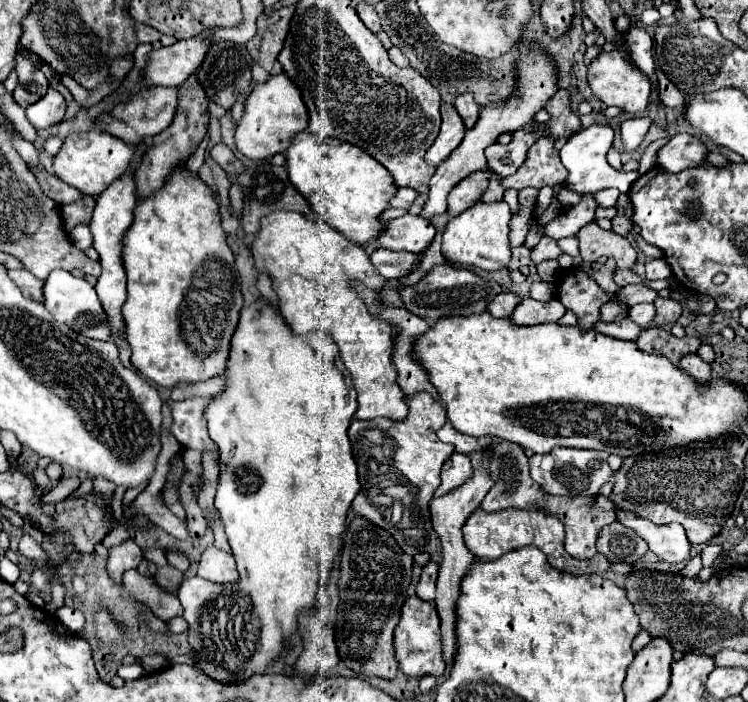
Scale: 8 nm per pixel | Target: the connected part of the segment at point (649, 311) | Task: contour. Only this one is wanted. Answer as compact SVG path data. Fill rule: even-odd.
M630 305L628 319L638 323L640 327L648 327L654 317L654 305Z

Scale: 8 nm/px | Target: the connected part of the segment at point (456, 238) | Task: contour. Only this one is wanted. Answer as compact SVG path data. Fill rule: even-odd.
M478 201L458 217L452 217L442 237L442 255L450 265L470 265L482 271L502 271L508 267L512 253L508 243L510 207L506 201L482 203Z

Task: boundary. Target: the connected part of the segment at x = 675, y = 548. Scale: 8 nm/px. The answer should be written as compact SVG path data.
M618 509L618 521L624 523L626 527L634 529L654 551L660 559L676 565L684 563L690 559L690 541L686 537L686 531L680 523L670 523L670 525L654 525L648 519L636 517L628 511Z

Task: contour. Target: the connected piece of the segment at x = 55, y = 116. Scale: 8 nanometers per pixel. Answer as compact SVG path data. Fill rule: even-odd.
M48 89L48 93L34 105L26 109L28 121L34 125L34 129L48 129L64 119L64 97L56 89Z

